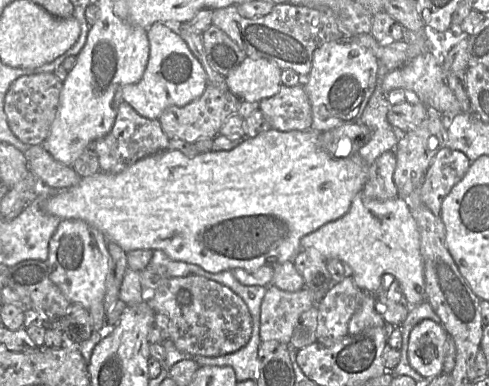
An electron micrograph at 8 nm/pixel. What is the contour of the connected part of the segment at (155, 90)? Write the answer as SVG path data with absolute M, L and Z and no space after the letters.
M155 22L146 29L149 41L149 59L142 79L125 85L122 99L138 114L148 119L159 119L169 106L185 106L200 97L206 89L208 79L200 61L187 43L163 22Z

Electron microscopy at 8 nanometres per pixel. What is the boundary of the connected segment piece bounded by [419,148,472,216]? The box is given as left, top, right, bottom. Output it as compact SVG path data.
M442 148L429 166L419 188L421 201L435 216L441 215L442 202L467 173L471 161L458 150Z

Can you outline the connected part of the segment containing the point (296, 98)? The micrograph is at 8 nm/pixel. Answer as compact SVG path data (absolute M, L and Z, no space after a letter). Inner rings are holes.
M303 83L297 86L281 84L276 95L261 100L259 105L271 129L288 132L312 128L312 109Z

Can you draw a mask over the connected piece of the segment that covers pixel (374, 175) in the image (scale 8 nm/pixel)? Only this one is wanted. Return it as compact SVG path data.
M395 149L381 154L368 167L368 180L363 188L364 195L379 201L398 198L398 191L394 181L396 166Z

